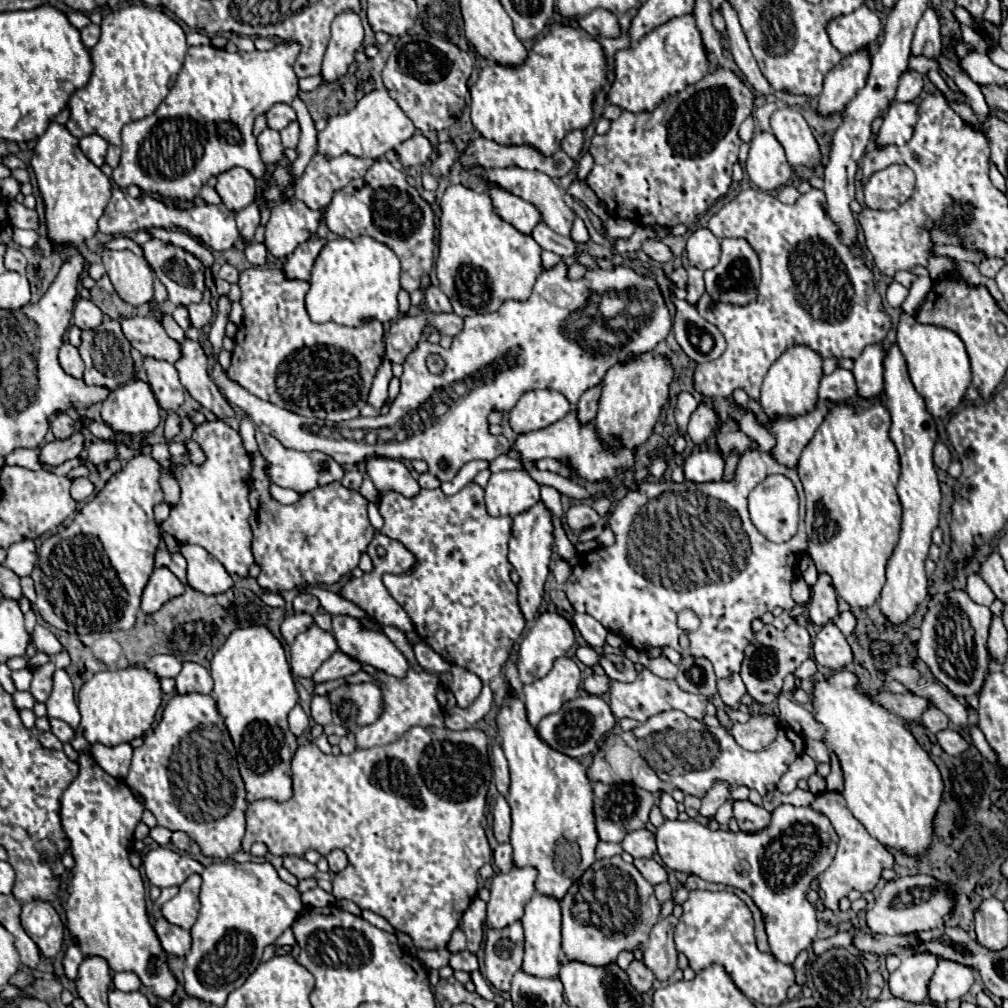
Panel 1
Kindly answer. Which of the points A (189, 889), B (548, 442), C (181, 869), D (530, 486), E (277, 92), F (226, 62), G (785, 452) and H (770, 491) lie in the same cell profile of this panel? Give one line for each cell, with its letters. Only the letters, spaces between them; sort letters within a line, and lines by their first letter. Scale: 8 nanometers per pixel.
A
B
C
D
E F
G
H

